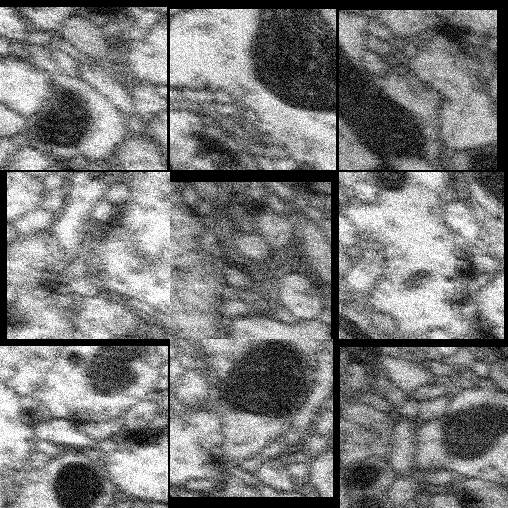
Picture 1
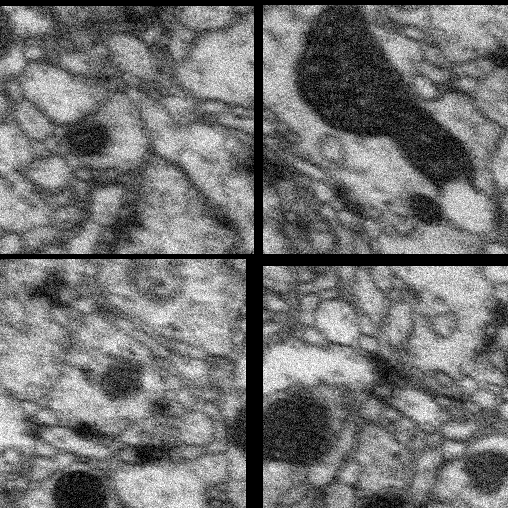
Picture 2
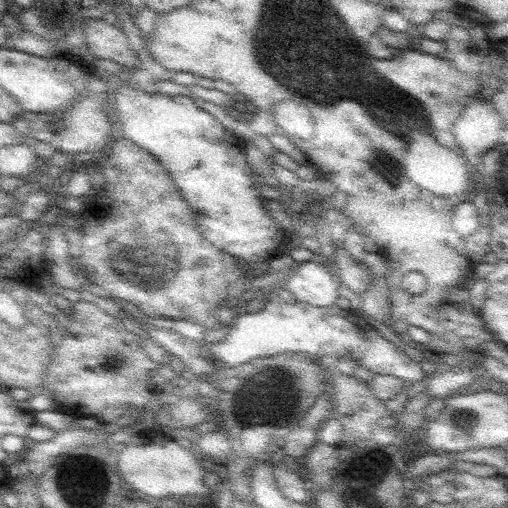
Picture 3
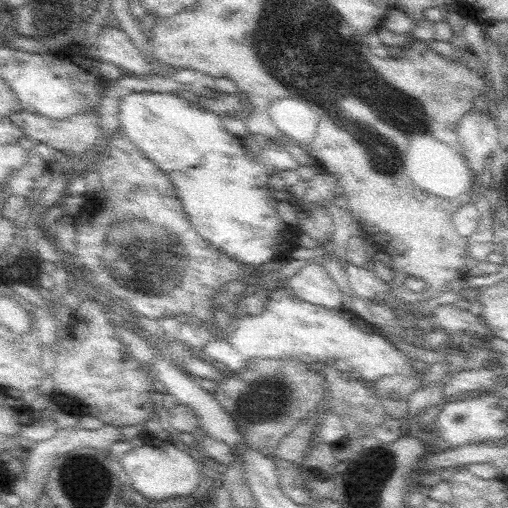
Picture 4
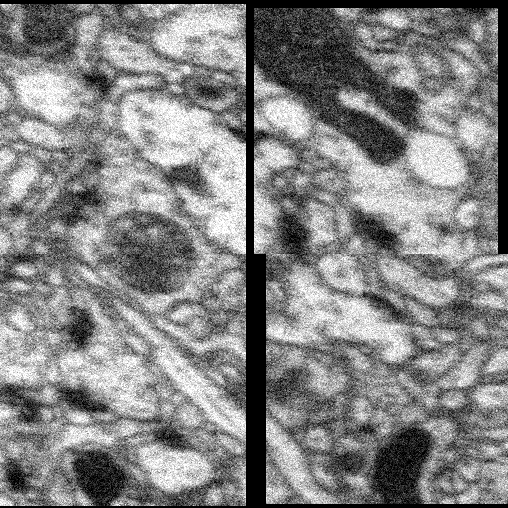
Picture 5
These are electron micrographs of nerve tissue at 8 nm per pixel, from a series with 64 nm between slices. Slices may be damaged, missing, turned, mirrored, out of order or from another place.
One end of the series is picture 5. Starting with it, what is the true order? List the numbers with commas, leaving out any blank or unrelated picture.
5, 4, 3, 2, 1

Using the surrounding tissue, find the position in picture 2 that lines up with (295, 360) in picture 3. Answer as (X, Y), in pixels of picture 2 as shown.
(318, 397)

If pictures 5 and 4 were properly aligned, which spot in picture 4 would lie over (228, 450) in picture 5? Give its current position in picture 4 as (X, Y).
(218, 460)

